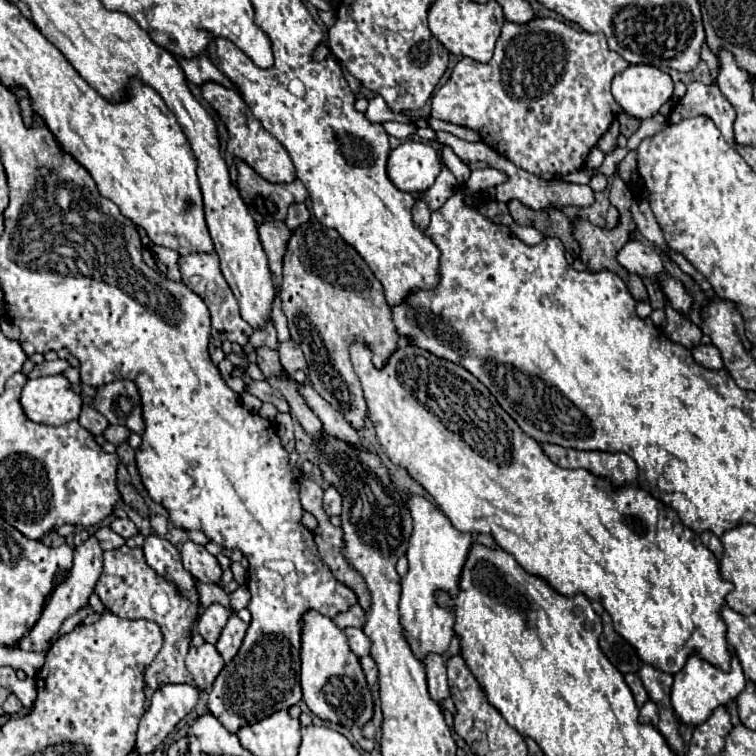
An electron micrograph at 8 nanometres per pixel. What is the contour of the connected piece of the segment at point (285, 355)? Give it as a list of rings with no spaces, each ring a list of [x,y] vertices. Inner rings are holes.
[[[292,339],[280,343],[280,345],[278,345],[278,353],[280,353],[280,363],[282,363],[282,367],[284,367],[290,375],[292,375],[294,371],[298,371],[298,369],[306,369],[304,353],[302,353],[300,345],[294,343]]]

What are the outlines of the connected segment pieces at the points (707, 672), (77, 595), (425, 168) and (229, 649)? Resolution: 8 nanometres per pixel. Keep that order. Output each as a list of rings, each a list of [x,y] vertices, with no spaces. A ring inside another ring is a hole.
[[[692,655],[684,665],[684,669],[674,675],[674,685],[672,685],[674,715],[684,725],[692,725],[692,727],[702,725],[710,719],[714,709],[734,701],[742,691],[744,691],[744,673],[738,663],[738,657],[732,657],[732,671],[724,673],[718,667],[710,665],[708,661]]]
[[[90,535],[88,541],[84,541],[80,547],[74,549],[74,567],[72,567],[68,579],[56,587],[56,591],[52,593],[52,601],[44,609],[38,623],[32,627],[32,631],[28,635],[24,635],[20,639],[20,643],[18,643],[20,649],[24,649],[24,651],[48,651],[52,641],[56,641],[56,637],[58,637],[58,629],[60,629],[62,621],[68,619],[70,615],[74,615],[80,607],[84,607],[88,603],[88,597],[90,597],[98,577],[102,575],[102,553],[104,551],[102,551],[102,547],[94,535]]]
[[[404,141],[388,157],[390,181],[408,193],[422,193],[432,187],[440,169],[442,161],[436,149],[420,141]]]
[[[232,613],[232,617],[228,619],[228,623],[226,623],[226,627],[216,643],[216,649],[226,663],[230,663],[234,659],[234,655],[238,653],[242,639],[246,635],[246,629],[248,629],[248,625],[236,613]]]

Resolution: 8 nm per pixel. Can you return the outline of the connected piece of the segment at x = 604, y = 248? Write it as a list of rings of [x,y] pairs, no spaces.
[[[616,171],[616,175],[614,175],[610,199],[612,199],[612,205],[618,207],[618,211],[620,211],[620,225],[618,225],[616,229],[610,229],[610,231],[608,231],[608,229],[600,229],[600,227],[592,225],[590,221],[582,221],[582,219],[574,221],[574,235],[576,235],[576,241],[580,243],[580,249],[582,249],[580,261],[582,261],[582,263],[586,265],[586,269],[592,271],[592,273],[598,273],[598,271],[604,271],[604,269],[606,269],[606,271],[614,271],[614,273],[626,283],[630,295],[632,295],[636,301],[648,301],[648,293],[646,293],[646,287],[642,285],[642,279],[636,277],[636,275],[628,275],[628,273],[616,263],[618,251],[620,251],[620,249],[624,247],[624,243],[630,239],[630,231],[636,229],[636,223],[634,223],[632,213],[630,213],[632,193],[628,193],[628,187],[626,187],[624,181],[618,177],[618,171]]]

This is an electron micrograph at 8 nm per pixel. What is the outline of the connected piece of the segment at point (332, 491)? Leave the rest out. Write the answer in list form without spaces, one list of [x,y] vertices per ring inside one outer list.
[[[328,487],[324,491],[324,509],[328,515],[340,515],[342,513],[342,495],[336,487]]]

